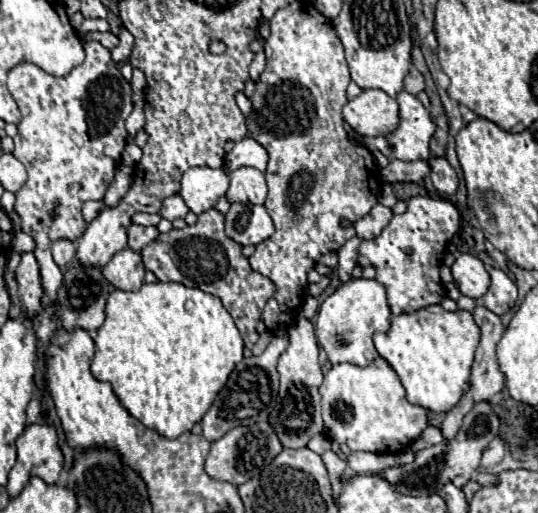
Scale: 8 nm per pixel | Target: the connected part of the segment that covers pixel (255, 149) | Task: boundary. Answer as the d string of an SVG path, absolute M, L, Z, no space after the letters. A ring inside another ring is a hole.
M246 136L226 156L226 164L230 166L230 170L240 168L240 166L252 166L252 168L258 168L260 172L264 172L266 164L268 164L268 152L254 138Z

